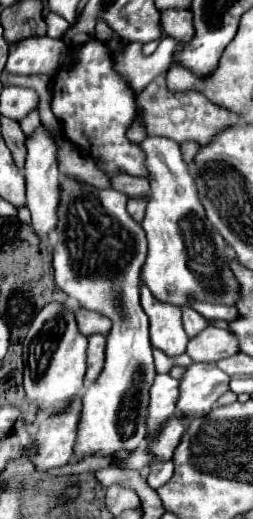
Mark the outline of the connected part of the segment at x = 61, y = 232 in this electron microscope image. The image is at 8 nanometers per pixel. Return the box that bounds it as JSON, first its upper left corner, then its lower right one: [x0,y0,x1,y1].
[52,176,156,460]

